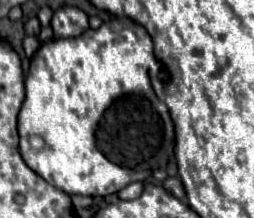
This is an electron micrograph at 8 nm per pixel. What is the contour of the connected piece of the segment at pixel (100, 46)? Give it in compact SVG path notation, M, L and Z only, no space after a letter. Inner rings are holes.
M121 16L121 18L113 18L109 22L103 22L97 30L89 28L81 36L75 36L75 38L53 38L53 40L41 44L41 48L31 58L29 74L25 78L25 100L23 100L23 106L19 110L19 118L17 118L19 150L21 150L21 156L23 156L25 164L33 172L37 172L43 180L47 180L49 184L53 184L55 188L63 190L69 196L81 194L81 196L101 196L101 198L119 192L121 188L125 188L131 182L149 178L153 174L153 170L157 170L159 166L167 164L167 160L173 156L173 148L175 148L175 126L173 126L173 120L169 116L167 106L157 98L157 94L155 94L155 90L151 86L149 70L151 70L153 64L157 64L157 58L155 58L151 36L147 34L147 30L141 24L137 24L135 20L131 20L127 16ZM35 134L39 134L45 140L45 148L41 152L35 152L29 146L29 138L35 136Z

